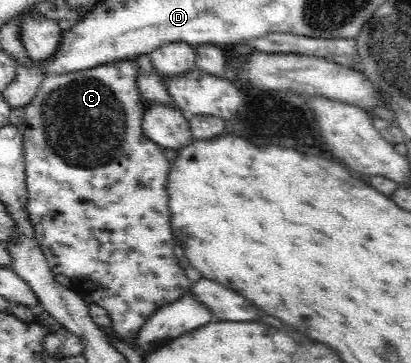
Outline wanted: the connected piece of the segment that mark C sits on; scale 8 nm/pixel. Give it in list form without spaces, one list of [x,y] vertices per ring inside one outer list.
[[[123,60],[75,73],[44,77],[36,96],[24,110],[24,118],[19,128],[28,193],[27,211],[35,230],[35,237],[49,262],[51,271],[55,275],[63,274],[69,277],[74,290],[92,298],[98,306],[101,306],[111,318],[112,325],[107,329],[108,332],[120,341],[128,342],[134,341],[144,323],[159,308],[186,294],[193,285],[186,277],[185,269],[178,265],[178,258],[173,253],[174,247],[180,242],[176,240],[174,230],[170,228],[170,207],[168,207],[168,192],[166,192],[166,176],[170,170],[170,161],[162,153],[163,149],[142,131],[145,102],[136,88],[136,74],[136,63]]]

